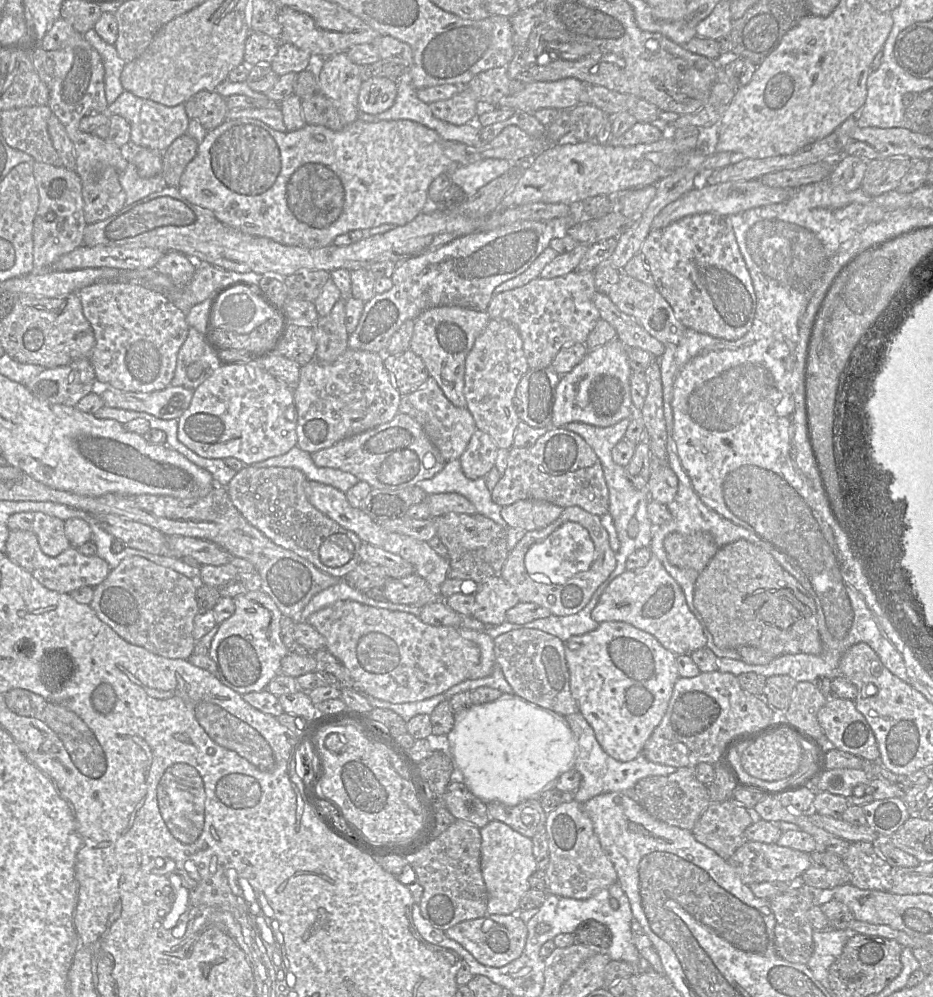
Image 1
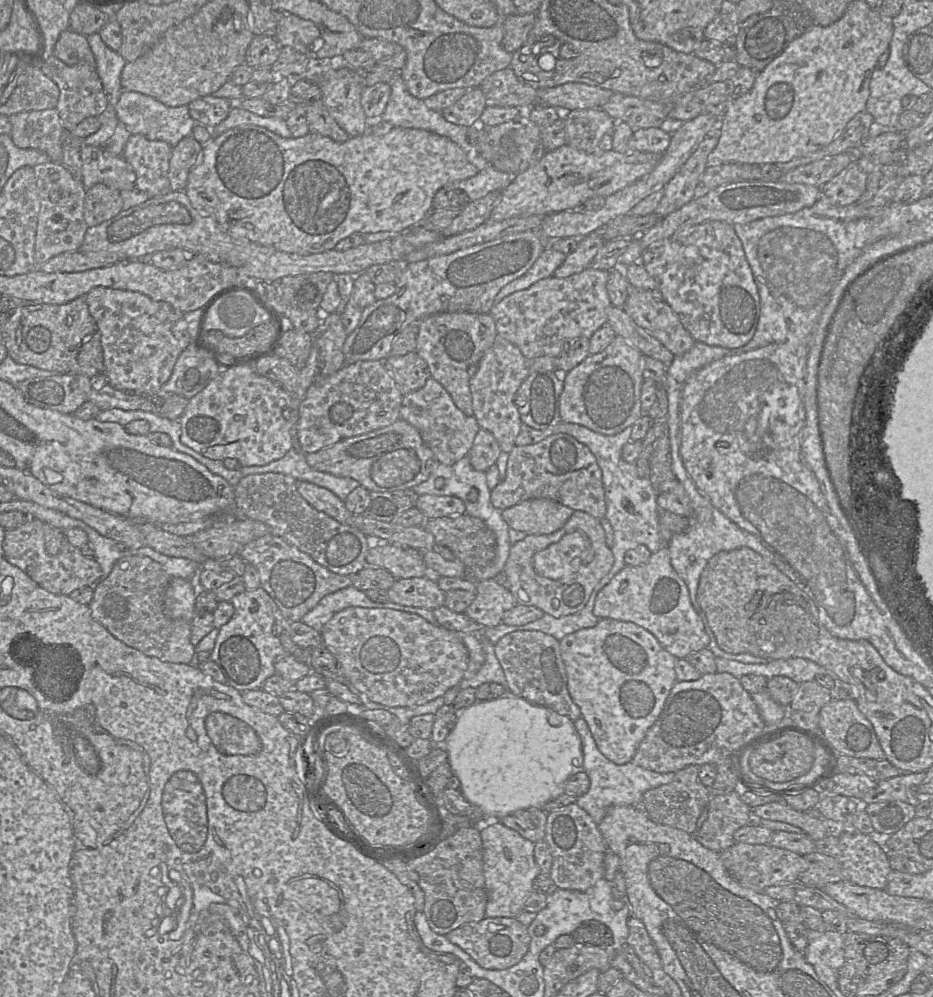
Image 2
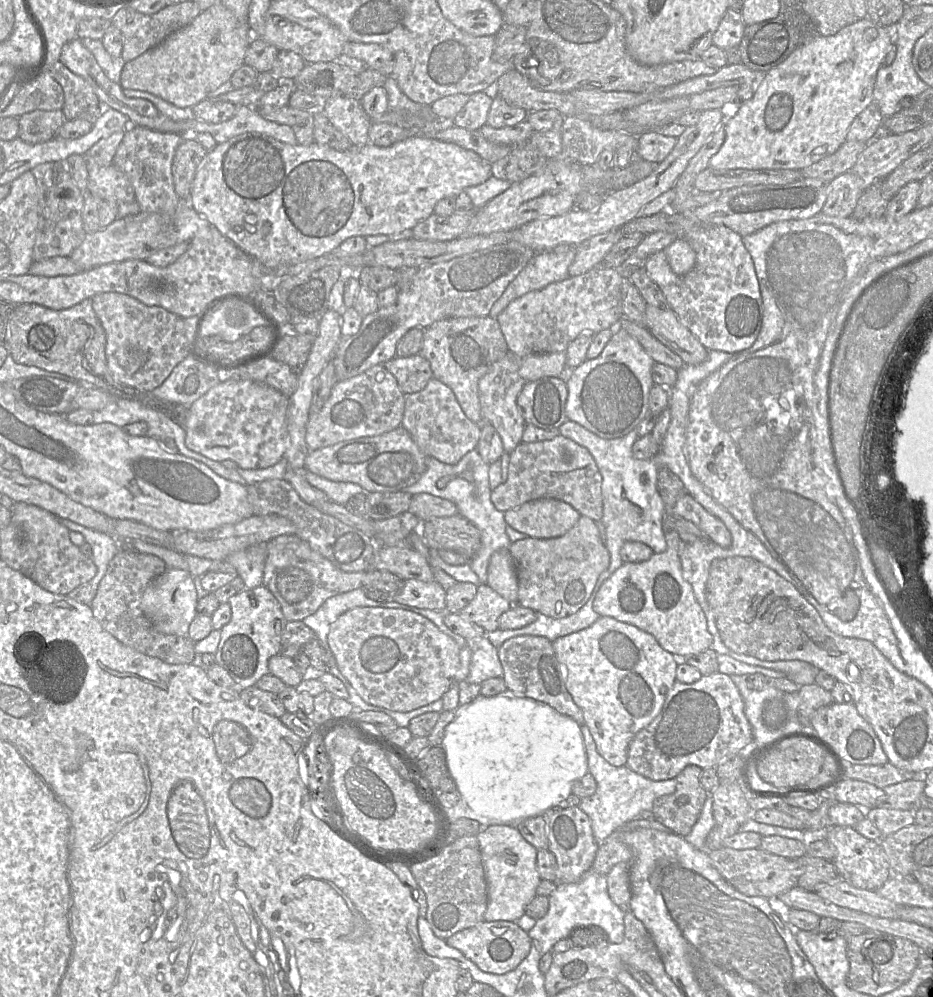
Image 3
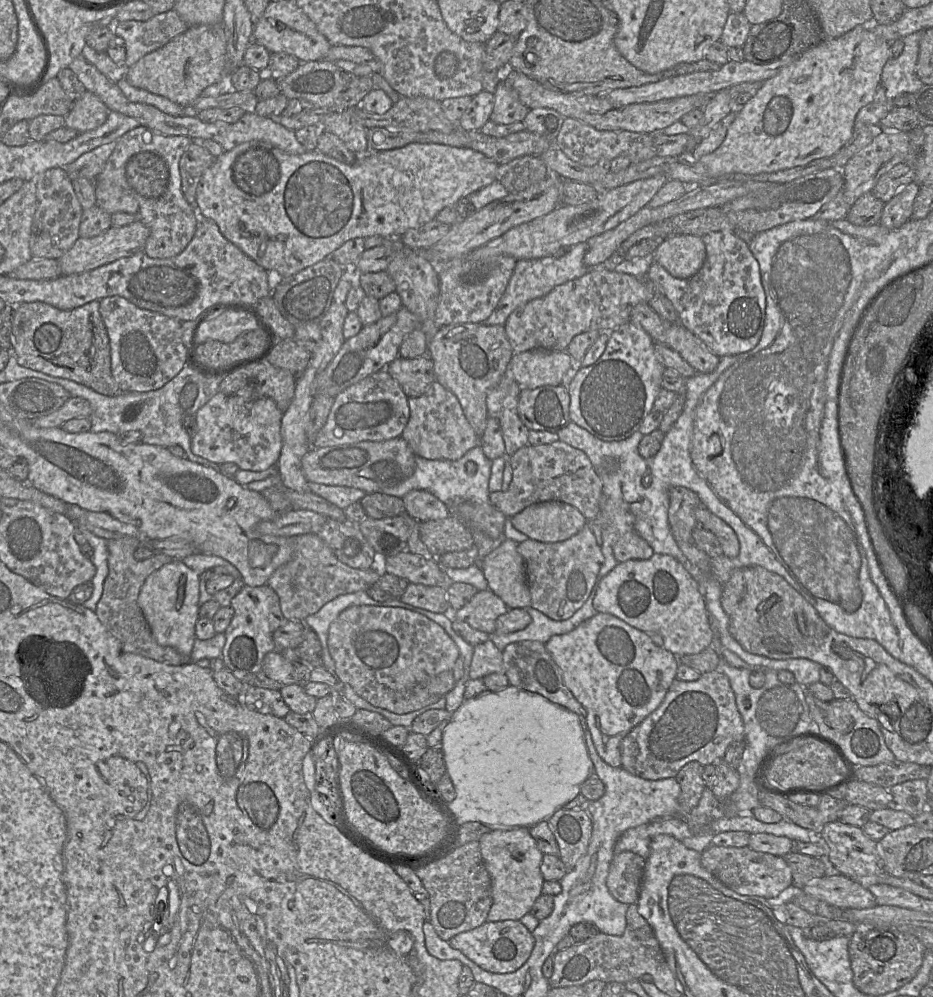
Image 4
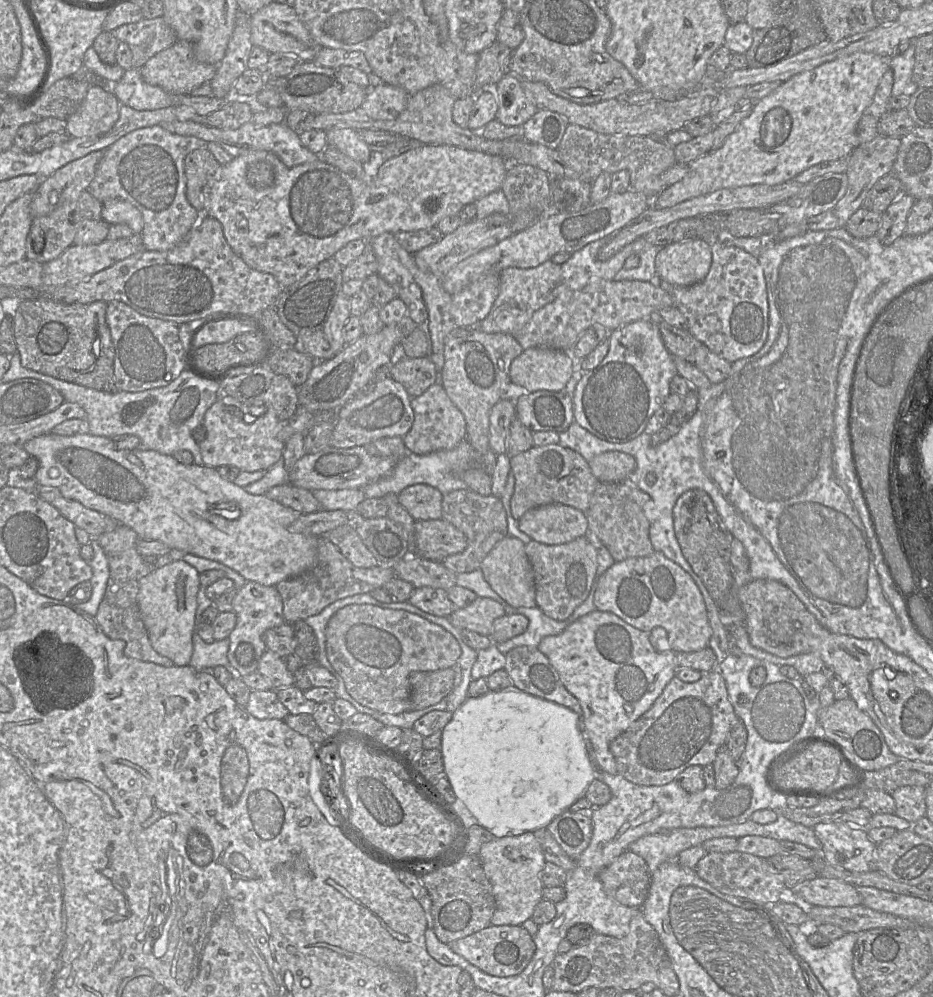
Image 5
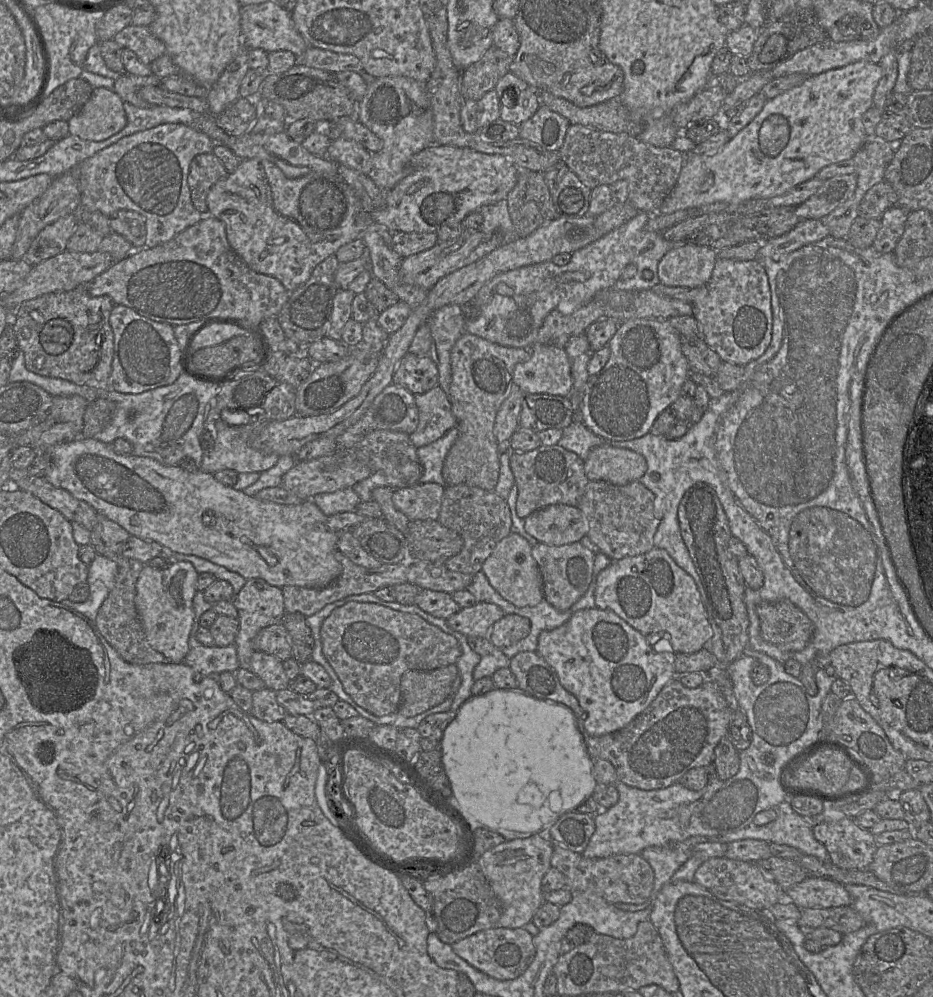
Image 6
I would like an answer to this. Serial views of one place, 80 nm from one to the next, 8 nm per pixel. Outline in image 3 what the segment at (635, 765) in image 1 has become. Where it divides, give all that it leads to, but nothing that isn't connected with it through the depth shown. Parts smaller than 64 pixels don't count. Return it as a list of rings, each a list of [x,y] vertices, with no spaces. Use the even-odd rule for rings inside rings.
[[[586,723],[580,726],[588,761],[588,772],[597,783],[596,792],[586,798],[581,798],[579,808],[587,814],[591,821],[595,840],[599,845],[614,831],[625,823],[642,816],[651,816],[654,801],[663,796],[674,793],[677,781],[675,778],[668,780],[650,780],[628,767],[615,767],[608,763],[597,751],[595,741]]]

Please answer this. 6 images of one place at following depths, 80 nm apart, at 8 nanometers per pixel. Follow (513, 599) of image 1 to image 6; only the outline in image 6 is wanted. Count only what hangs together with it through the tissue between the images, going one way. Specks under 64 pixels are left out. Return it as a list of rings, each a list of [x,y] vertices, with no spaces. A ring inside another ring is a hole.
[[[477,602],[471,607],[460,608],[447,618],[447,623],[467,637],[488,637],[492,625],[504,615],[504,611],[495,604]]]

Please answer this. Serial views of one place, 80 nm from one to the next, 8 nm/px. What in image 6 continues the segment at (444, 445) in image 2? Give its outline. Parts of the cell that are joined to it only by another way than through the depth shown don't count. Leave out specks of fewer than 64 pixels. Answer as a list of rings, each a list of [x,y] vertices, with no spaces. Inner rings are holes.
[[[439,385],[423,394],[415,395],[414,398],[419,422],[409,438],[416,448],[431,444],[456,427],[450,400]]]

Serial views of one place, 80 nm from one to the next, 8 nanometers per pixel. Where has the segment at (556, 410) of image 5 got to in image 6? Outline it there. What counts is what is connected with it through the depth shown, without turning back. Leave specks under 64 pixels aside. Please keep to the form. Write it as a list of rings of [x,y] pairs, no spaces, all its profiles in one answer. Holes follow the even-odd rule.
[[[525,394],[518,419],[518,428],[539,433],[547,429],[568,427],[575,414],[567,397],[550,394]]]

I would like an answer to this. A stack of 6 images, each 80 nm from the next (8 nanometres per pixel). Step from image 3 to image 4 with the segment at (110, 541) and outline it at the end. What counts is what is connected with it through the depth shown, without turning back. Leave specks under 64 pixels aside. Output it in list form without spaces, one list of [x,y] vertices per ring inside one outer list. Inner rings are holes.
[[[77,528],[83,536],[86,538],[87,543],[93,548],[93,556],[91,561],[96,568],[96,573],[92,578],[93,592],[91,597],[82,605],[95,612],[97,603],[103,593],[103,584],[105,578],[108,575],[108,540],[100,538],[89,530],[84,528]]]

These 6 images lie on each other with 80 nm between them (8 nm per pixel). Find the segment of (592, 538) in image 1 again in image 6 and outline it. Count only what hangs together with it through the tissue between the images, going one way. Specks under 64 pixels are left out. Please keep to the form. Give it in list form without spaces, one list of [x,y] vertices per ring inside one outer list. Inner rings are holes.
[[[574,542],[563,546],[537,543],[532,547],[532,556],[542,577],[544,600],[556,610],[569,610],[586,593],[592,581],[596,550],[587,542]]]

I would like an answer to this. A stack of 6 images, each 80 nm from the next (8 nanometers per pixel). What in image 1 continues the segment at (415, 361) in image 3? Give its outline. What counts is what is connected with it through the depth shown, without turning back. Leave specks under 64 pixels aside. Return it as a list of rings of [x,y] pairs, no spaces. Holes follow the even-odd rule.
[[[411,350],[400,355],[383,353],[383,365],[392,376],[395,387],[401,396],[420,389],[429,378],[424,362]]]

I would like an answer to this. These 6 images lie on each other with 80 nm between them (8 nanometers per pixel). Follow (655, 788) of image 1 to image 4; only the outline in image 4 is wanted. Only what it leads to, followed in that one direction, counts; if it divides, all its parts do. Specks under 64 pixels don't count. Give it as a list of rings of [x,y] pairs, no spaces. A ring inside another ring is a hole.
[[[689,762],[684,765],[677,775],[681,792],[678,798],[679,816],[673,818],[687,818],[690,812],[698,805],[706,786],[702,779],[704,767],[698,762]]]

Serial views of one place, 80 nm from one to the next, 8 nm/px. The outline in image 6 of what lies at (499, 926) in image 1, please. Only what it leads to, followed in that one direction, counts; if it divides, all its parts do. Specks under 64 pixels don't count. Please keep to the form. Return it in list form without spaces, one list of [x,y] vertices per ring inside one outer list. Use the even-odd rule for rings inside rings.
[[[490,928],[461,939],[451,946],[453,951],[471,966],[501,981],[512,980],[523,974],[536,953],[533,936],[524,928]]]

